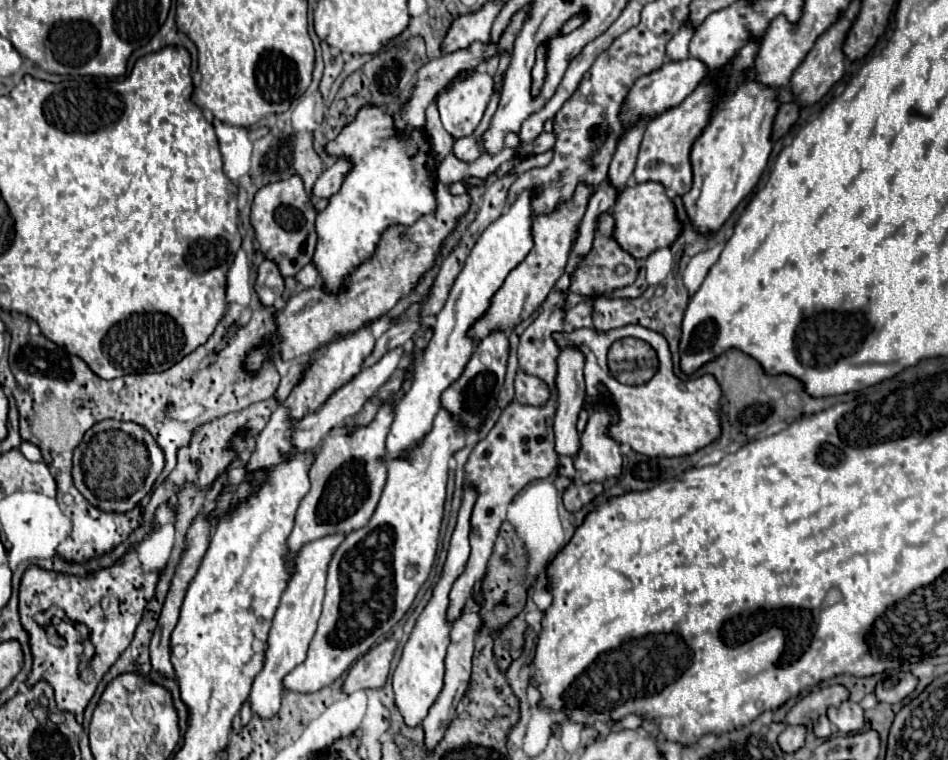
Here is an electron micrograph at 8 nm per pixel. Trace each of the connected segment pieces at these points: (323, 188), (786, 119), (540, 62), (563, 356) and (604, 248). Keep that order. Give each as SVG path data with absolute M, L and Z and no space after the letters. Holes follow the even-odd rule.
M337 159L329 169L325 169L319 179L313 185L313 195L319 199L329 199L335 195L343 183L343 177L349 173L349 161L347 159Z
M785 103L777 109L777 115L775 115L775 121L773 121L773 131L771 131L771 139L777 141L781 139L789 129L791 125L797 121L799 117L799 107L795 103Z
M539 47L537 49L537 63L533 67L533 93L535 95L543 83L543 77L545 77L545 47Z
M575 347L563 349L559 353L559 373L557 373L557 391L559 405L555 415L555 451L559 455L577 457L581 443L577 433L577 415L585 401L585 381L583 365L585 359Z
M601 213L597 219L597 229L595 229L595 239L593 239L593 247L591 251L577 261L573 275L571 275L571 285L569 291L577 293L577 295L587 295L587 297L599 297L605 293L611 293L619 287L627 287L635 281L637 277L637 261L621 251L621 247L617 247L617 241L611 237L613 233L613 217L611 213ZM607 243L607 245L605 245Z

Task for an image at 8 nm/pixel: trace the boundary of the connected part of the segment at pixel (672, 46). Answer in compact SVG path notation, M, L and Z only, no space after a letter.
M683 25L681 31L669 41L669 47L667 47L667 57L669 59L687 59L689 53L687 53L687 45L689 45L689 39L693 37L693 29Z

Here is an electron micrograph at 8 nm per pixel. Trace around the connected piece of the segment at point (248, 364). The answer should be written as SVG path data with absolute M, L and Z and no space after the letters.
M437 183L435 195L437 195L437 211L433 215L421 217L411 227L403 225L389 227L383 233L383 239L379 241L375 255L361 267L357 267L353 275L349 275L345 291L341 295L325 295L323 287L317 285L309 291L297 291L293 297L289 297L285 307L279 309L275 315L277 323L275 335L271 337L269 343L251 347L247 351L243 369L255 375L261 369L261 365L271 357L271 353L277 353L281 361L301 359L311 351L319 349L321 345L325 345L329 339L333 339L333 335L355 331L359 325L379 319L381 315L391 311L401 297L409 295L417 287L421 277L435 265L435 259L447 235L455 231L461 217L469 211L471 203L469 193L451 195L441 183Z

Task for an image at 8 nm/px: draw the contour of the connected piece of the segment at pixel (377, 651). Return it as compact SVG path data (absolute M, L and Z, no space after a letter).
M393 635L385 637L379 645L369 649L347 673L345 679L345 693L353 693L357 689L369 689L369 687L381 687L387 681L389 675L389 663L393 659L397 641Z

